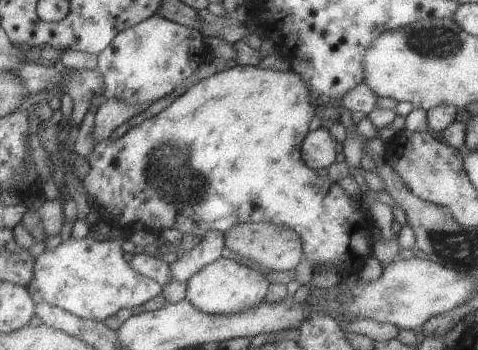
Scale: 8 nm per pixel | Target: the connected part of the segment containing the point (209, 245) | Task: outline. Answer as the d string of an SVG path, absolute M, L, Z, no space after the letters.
M210 230L191 251L184 251L181 259L172 263L170 268L174 270L173 280L188 282L194 274L224 256L226 247L225 233Z

